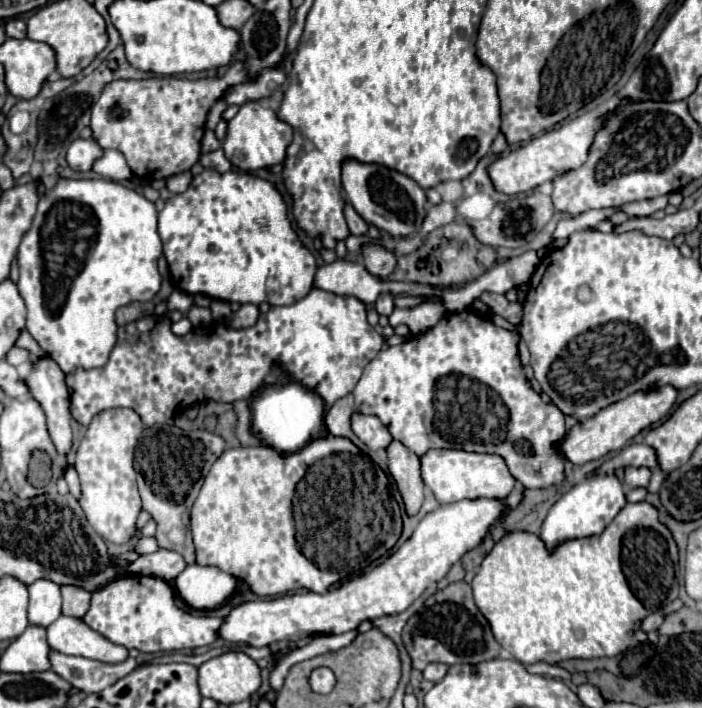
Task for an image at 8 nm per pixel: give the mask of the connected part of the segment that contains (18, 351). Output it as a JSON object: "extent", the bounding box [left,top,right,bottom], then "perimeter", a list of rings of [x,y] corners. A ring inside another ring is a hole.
{"extent":[6,347,30,365],"perimeter":[[[14,347],[14,349],[6,355],[6,361],[8,361],[10,365],[20,365],[20,363],[30,361],[30,353],[28,353],[26,349],[22,349],[22,347]]]}

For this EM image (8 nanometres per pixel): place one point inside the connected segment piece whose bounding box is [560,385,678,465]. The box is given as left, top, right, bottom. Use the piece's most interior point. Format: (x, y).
(613, 427)

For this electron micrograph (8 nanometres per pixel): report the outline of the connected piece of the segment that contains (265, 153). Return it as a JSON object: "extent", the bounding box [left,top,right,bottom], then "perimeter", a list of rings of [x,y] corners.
{"extent":[222,101,292,171],"perimeter":[[[246,101],[240,105],[240,111],[234,119],[228,121],[228,133],[222,141],[222,149],[226,159],[238,171],[256,171],[262,167],[278,165],[286,157],[286,147],[292,143],[292,127],[278,119],[276,111],[262,107],[260,101]]]}

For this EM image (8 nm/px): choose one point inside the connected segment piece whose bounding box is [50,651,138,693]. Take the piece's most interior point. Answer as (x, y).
(89, 676)

